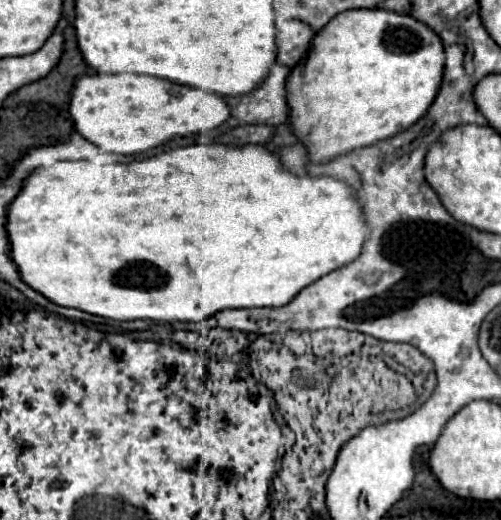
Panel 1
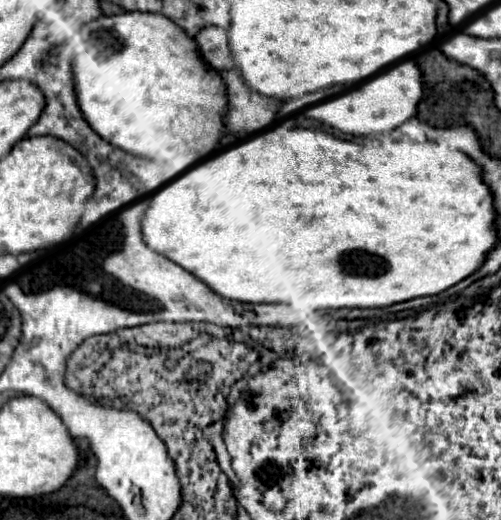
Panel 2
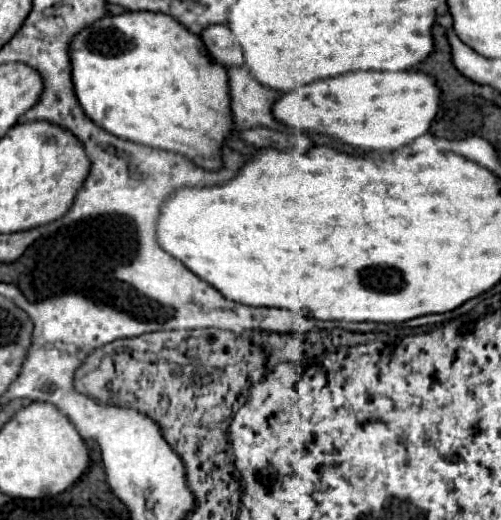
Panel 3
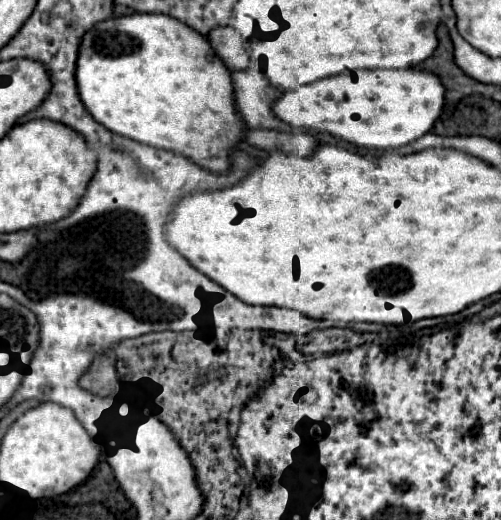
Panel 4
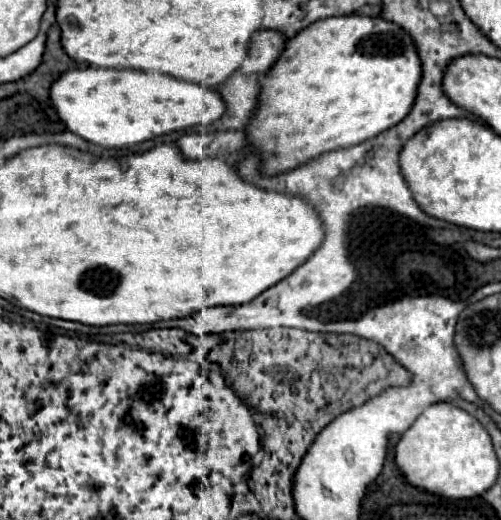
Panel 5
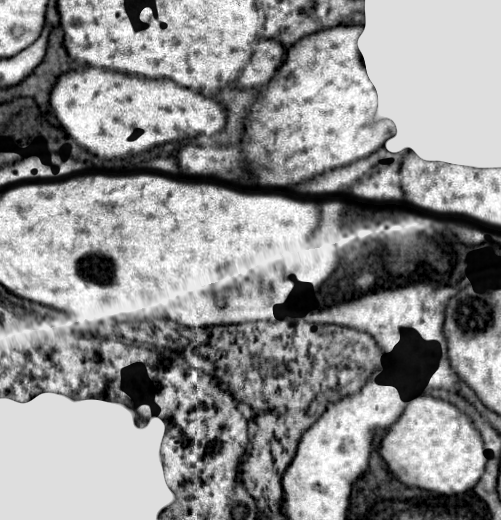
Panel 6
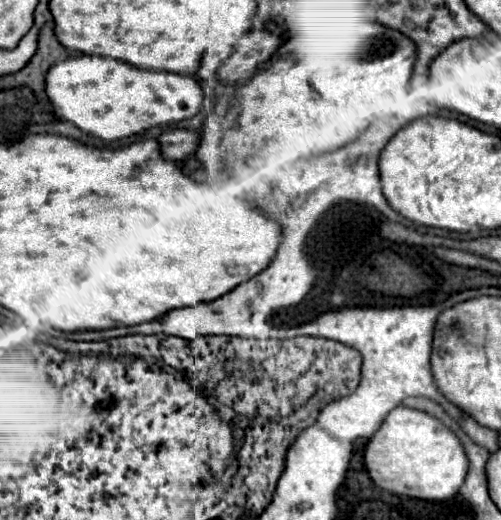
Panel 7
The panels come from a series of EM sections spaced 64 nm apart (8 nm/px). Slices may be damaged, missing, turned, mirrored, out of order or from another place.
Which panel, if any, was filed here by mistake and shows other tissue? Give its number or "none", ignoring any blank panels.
none

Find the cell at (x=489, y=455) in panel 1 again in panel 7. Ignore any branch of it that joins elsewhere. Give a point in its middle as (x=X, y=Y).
(x=413, y=455)

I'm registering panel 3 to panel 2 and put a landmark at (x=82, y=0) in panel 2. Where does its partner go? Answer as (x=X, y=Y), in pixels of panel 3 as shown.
(x=83, y=0)

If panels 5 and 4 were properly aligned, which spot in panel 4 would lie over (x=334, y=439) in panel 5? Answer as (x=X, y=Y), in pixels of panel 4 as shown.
(x=166, y=439)

